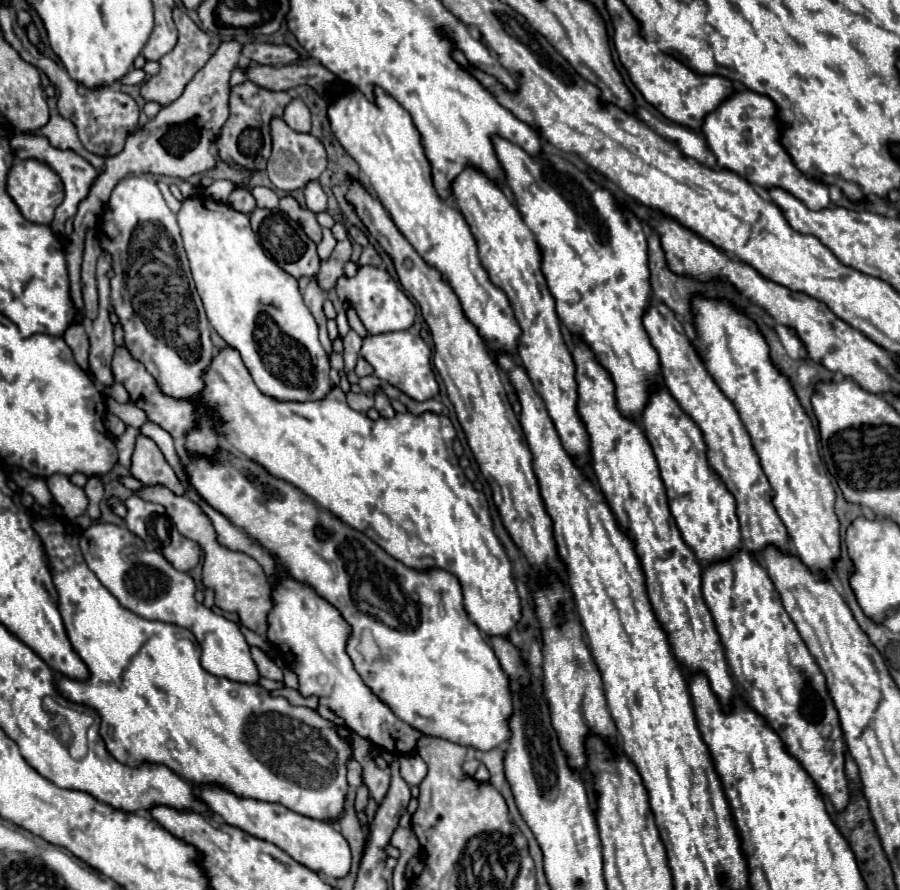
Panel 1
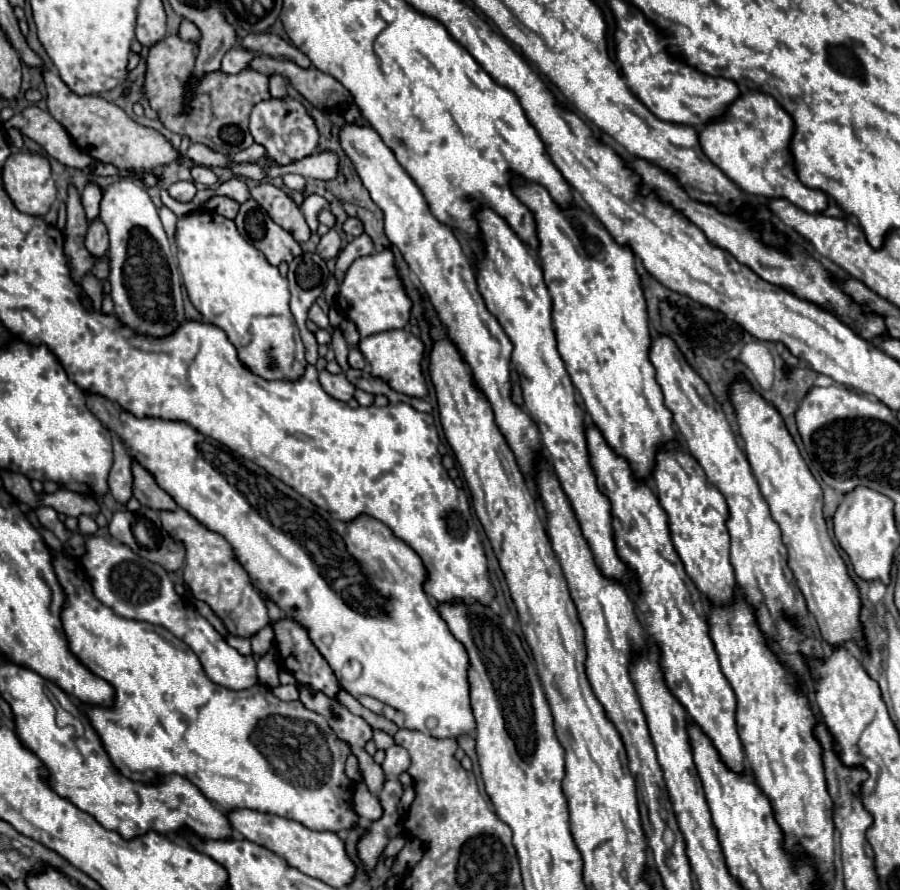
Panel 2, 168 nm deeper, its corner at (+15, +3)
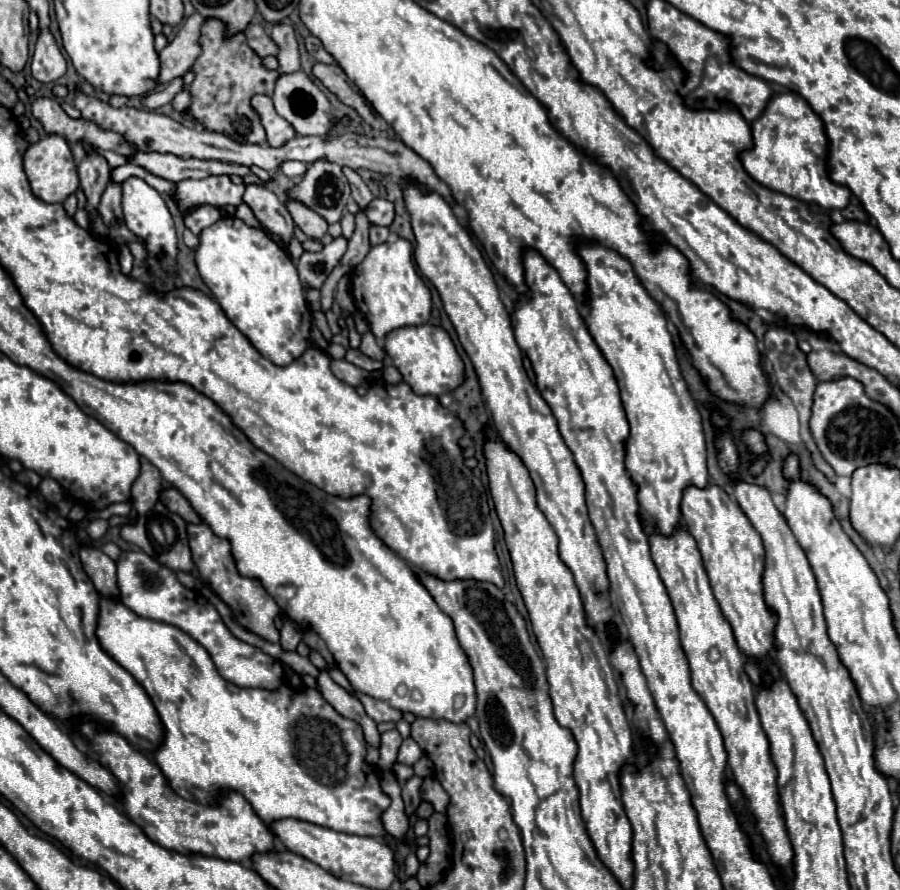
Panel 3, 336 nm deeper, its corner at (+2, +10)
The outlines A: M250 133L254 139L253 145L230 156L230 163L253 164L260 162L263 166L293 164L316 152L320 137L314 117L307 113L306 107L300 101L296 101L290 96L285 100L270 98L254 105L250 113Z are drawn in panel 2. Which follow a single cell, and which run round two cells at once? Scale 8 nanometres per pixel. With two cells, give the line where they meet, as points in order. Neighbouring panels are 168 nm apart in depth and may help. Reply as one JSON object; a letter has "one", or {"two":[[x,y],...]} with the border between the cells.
{"A":{"two":[[254,142],[264,149],[264,154],[260,161]]}}

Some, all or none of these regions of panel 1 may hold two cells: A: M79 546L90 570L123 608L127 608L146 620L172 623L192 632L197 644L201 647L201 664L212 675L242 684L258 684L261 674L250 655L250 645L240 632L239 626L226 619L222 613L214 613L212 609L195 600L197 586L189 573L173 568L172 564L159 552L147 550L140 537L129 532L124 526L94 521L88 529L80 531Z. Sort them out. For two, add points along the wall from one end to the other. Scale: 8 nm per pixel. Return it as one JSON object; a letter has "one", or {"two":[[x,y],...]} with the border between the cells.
{"A":"one"}

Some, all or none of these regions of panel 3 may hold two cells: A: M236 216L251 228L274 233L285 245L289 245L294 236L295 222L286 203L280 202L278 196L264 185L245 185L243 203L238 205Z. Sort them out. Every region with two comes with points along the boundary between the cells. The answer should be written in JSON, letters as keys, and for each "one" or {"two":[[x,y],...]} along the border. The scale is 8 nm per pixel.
{"A":{"two":[[243,203],[250,208],[261,228]]}}

